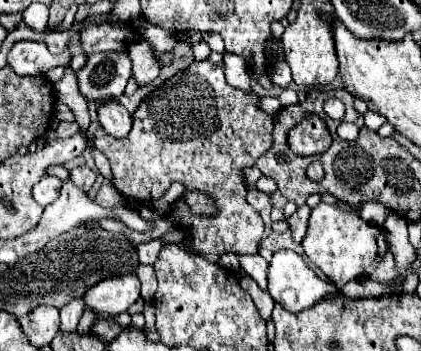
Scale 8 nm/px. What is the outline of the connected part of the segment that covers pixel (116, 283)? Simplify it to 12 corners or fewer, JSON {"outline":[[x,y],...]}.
{"outline":[[137,275],[107,277],[85,293],[105,319],[127,311],[141,295]]}

